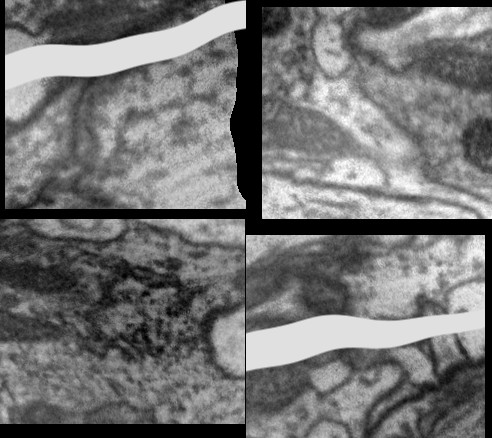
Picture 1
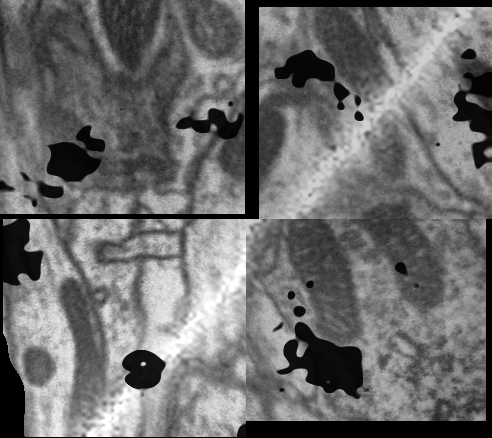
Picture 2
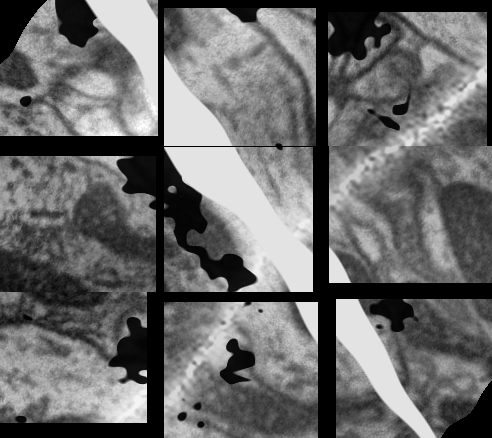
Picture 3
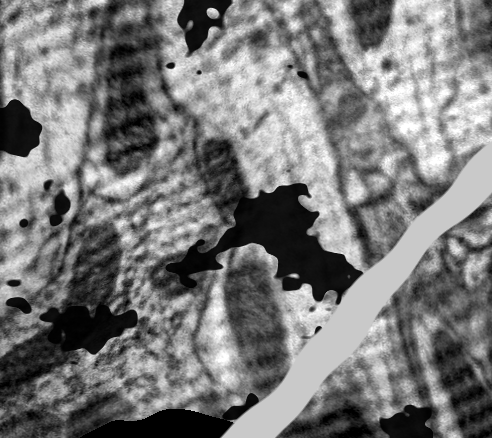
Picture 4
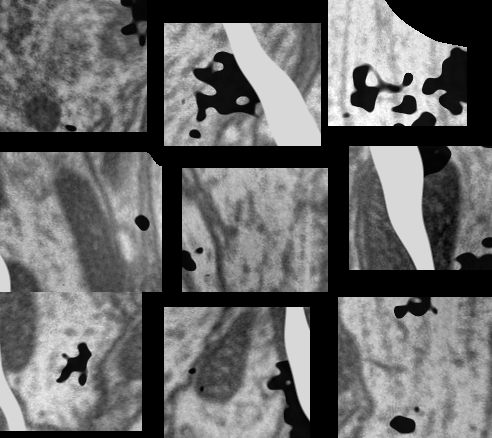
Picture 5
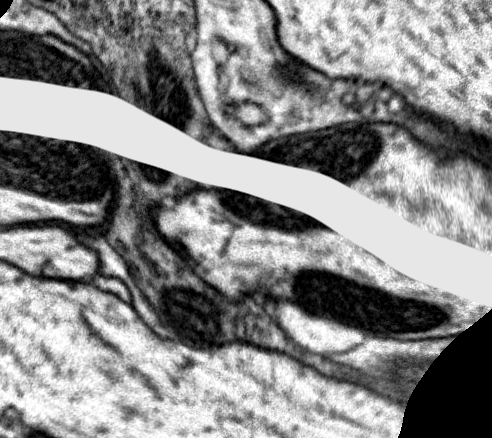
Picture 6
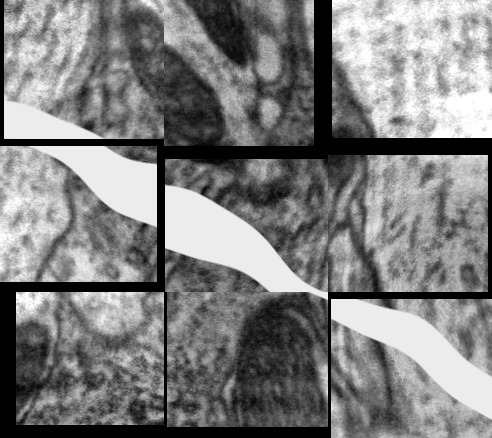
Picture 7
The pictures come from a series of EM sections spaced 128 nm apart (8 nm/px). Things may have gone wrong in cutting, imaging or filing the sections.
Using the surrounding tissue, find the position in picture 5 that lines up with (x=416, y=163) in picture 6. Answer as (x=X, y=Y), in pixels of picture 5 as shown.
(x=1, y=207)

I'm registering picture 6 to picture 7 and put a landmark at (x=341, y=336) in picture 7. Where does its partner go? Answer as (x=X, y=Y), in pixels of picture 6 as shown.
(x=62, y=240)

